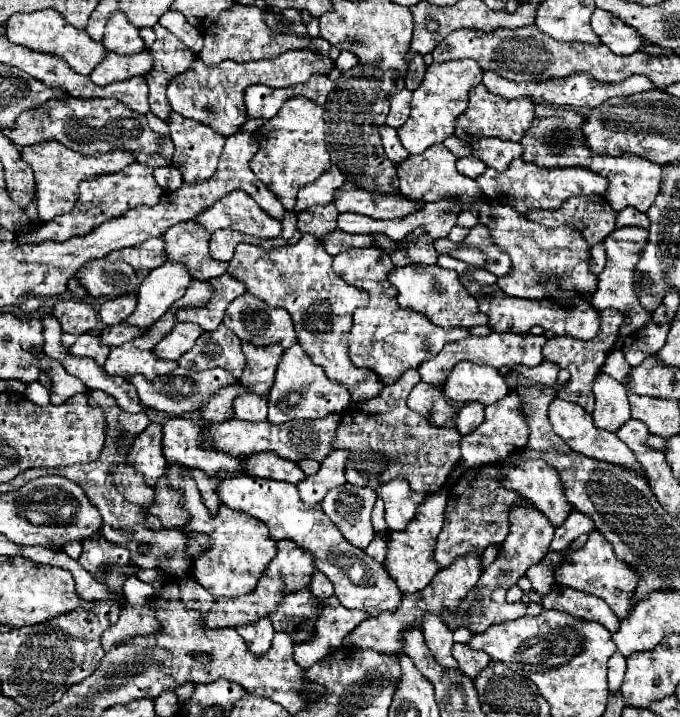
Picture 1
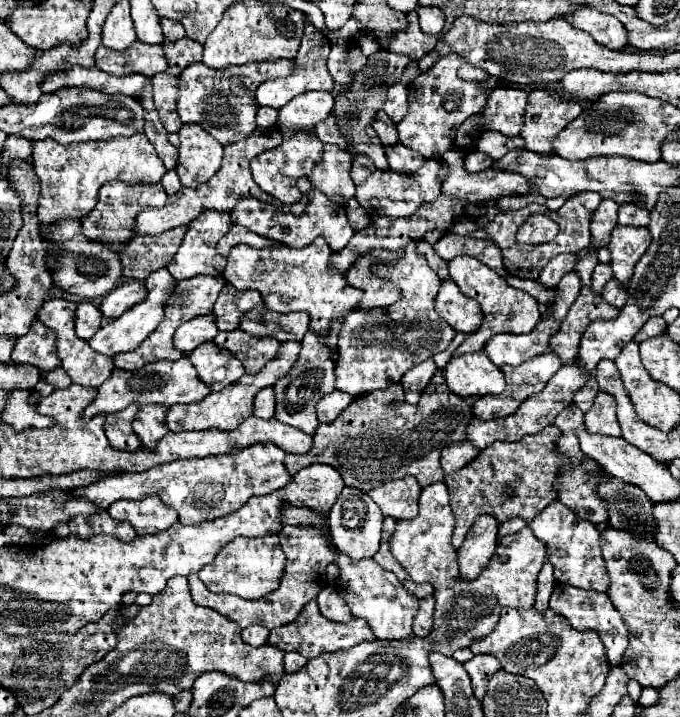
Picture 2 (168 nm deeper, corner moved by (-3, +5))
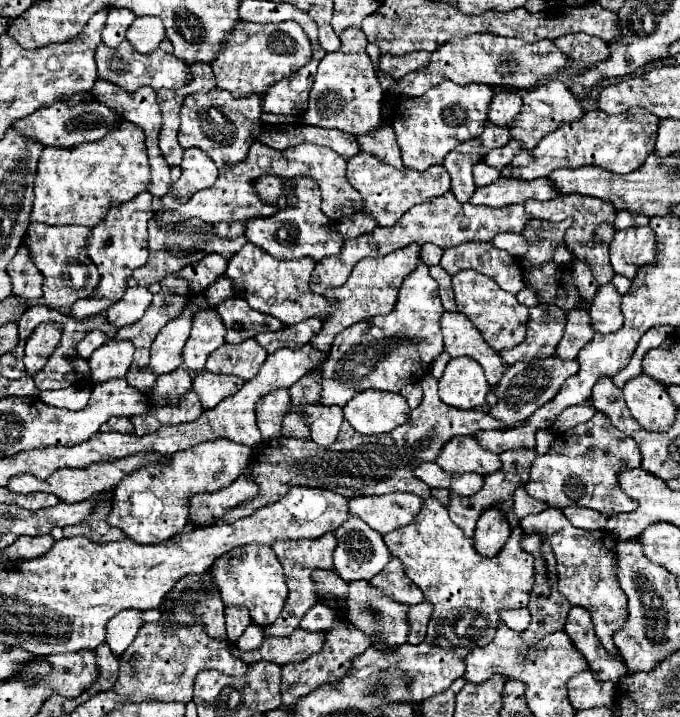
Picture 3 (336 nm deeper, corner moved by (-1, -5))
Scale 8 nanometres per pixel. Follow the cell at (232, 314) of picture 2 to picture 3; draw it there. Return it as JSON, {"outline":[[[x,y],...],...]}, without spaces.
{"outline":[[[232,296],[232,300],[224,300],[216,310],[226,326],[226,342],[240,344],[242,340],[254,338],[260,332],[280,330],[284,324],[268,314],[262,314],[248,306],[248,302],[240,296]]]}

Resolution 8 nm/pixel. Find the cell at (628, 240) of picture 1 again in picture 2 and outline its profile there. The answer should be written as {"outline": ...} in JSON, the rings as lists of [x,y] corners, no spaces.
{"outline":[[[616,226],[612,230],[612,238],[608,250],[612,254],[612,270],[614,278],[620,280],[624,286],[634,274],[634,264],[646,252],[652,242],[652,234],[648,228],[634,228],[634,226]]]}

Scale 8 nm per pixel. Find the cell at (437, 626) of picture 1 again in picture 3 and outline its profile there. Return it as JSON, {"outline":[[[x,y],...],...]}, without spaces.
{"outline":[[[420,602],[416,606],[410,606],[408,610],[408,620],[410,620],[410,634],[408,634],[408,644],[418,644],[426,636],[426,624],[432,616],[432,604],[430,602]]]}

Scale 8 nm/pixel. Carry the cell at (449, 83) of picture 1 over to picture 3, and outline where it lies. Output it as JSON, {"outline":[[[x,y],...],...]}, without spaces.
{"outline":[[[442,80],[438,86],[430,88],[418,98],[404,98],[398,104],[392,120],[404,166],[422,172],[432,164],[442,164],[444,156],[460,142],[480,136],[488,120],[492,98],[494,88],[486,88],[486,84],[458,86],[452,80]]]}

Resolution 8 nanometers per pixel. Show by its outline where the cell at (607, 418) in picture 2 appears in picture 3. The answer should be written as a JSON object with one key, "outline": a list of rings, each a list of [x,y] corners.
{"outline":[[[596,410],[588,422],[558,434],[550,450],[534,460],[526,492],[552,508],[564,510],[566,506],[584,506],[610,518],[632,512],[638,506],[638,502],[626,496],[618,486],[616,472],[622,466],[640,466],[640,450],[632,438],[618,432],[618,428],[610,424],[604,412]]]}

